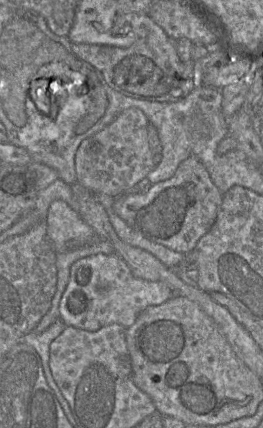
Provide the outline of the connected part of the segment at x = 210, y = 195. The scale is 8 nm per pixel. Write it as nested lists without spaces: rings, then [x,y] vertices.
[[[189,156],[168,180],[152,184],[146,192],[115,198],[114,212],[147,239],[183,254],[191,253],[214,225],[223,195],[196,156]]]

